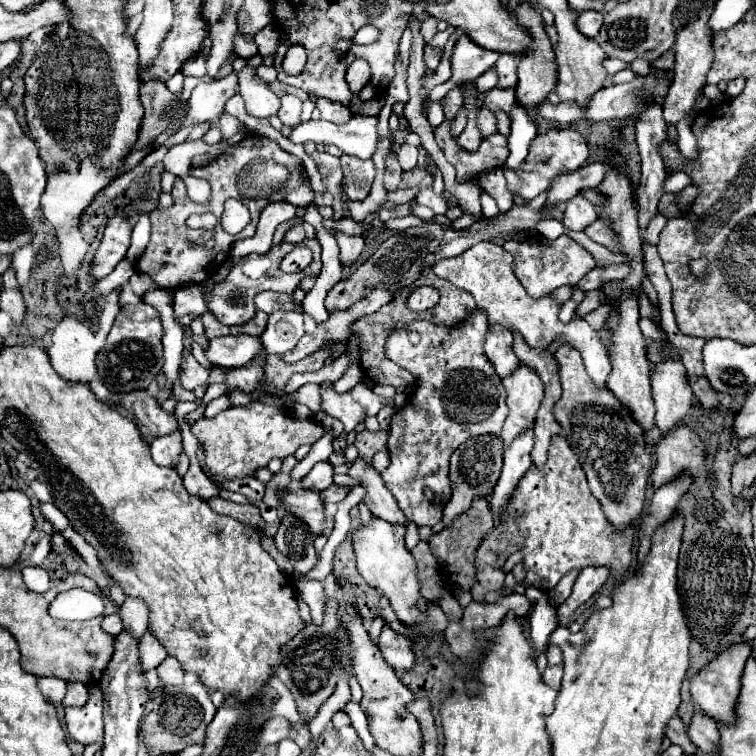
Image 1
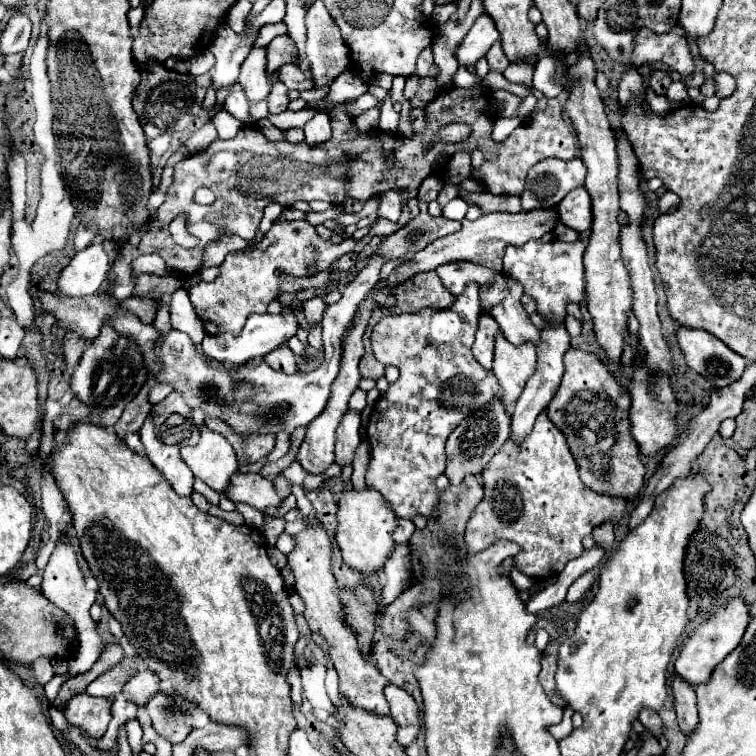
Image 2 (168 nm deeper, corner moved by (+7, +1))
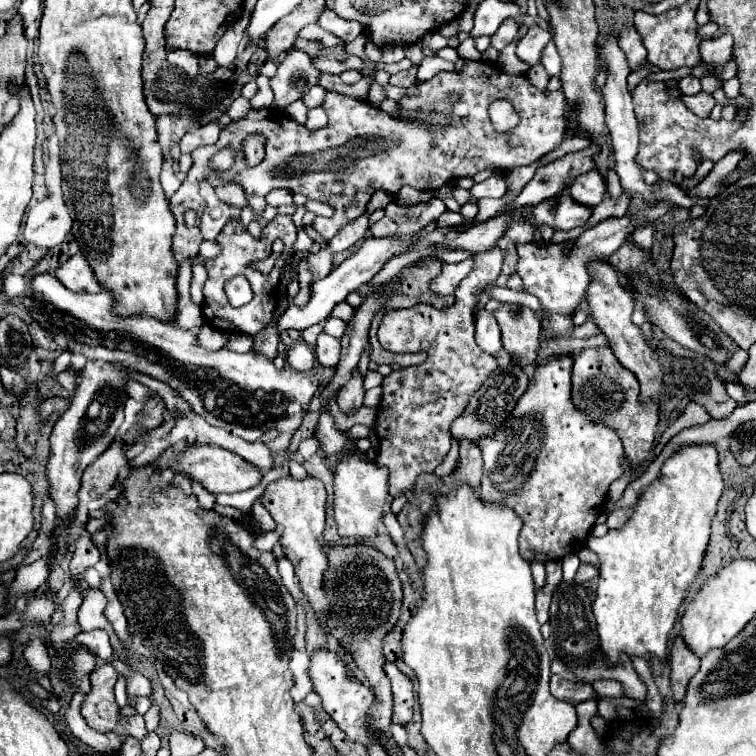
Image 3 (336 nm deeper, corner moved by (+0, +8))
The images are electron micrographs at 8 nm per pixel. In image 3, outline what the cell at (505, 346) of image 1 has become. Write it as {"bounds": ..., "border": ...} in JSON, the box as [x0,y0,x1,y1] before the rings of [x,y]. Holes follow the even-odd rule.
{"bounds":[475,310,501,356],"border":[[[479,310],[475,314],[475,340],[477,344],[491,356],[499,356],[501,352],[501,332],[499,324],[489,310]]]}

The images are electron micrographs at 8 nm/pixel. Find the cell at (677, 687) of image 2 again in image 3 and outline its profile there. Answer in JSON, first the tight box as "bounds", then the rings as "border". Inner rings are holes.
{"bounds":[671,636,699,702],"border":[[[681,636],[673,640],[671,648],[671,690],[675,702],[681,702],[687,690],[687,680],[699,670],[699,658],[687,648]]]}

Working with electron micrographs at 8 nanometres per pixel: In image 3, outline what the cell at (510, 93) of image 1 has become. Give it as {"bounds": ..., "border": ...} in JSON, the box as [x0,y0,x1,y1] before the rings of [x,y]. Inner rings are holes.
{"bounds":[517,26,551,66],"border":[[[531,26],[527,36],[519,40],[517,44],[517,56],[529,66],[535,66],[541,60],[541,50],[551,40],[551,32],[541,26]]]}

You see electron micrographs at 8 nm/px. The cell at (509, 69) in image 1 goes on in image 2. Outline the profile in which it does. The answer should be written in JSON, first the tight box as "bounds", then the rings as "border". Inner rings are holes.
{"bounds":[486,41,510,73],"border":[[[496,41],[496,43],[490,47],[490,51],[488,51],[488,55],[486,55],[486,61],[488,61],[490,69],[492,69],[492,71],[498,71],[498,73],[504,73],[504,69],[510,65],[508,59],[506,59],[506,55],[504,55],[504,51],[502,51],[500,41]]]}

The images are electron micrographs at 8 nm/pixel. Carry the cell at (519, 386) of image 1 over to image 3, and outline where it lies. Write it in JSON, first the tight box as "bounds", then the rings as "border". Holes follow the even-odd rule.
{"bounds":[493,304,541,368],"border":[[[503,304],[493,314],[501,326],[503,350],[509,352],[513,362],[523,368],[533,364],[541,336],[541,320],[537,314],[519,304]]]}

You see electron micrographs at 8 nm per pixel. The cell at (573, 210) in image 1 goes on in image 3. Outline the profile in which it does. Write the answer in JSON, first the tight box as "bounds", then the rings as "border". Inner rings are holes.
{"bounds":[569,170,607,208],"border":[[[597,170],[585,172],[585,174],[581,174],[581,176],[575,178],[575,182],[569,188],[569,194],[579,204],[585,204],[585,206],[595,208],[605,198],[605,194],[607,194],[605,178]]]}

